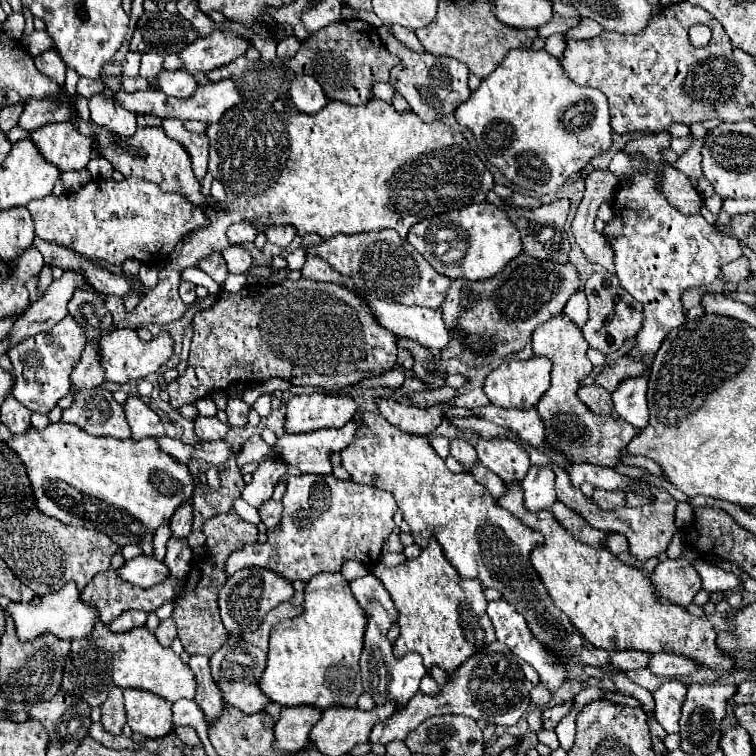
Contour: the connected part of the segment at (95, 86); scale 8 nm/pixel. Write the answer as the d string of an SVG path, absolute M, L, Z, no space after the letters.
M79 77L79 81L77 81L77 93L89 99L97 91L101 91L103 85L105 85L103 81L93 81L93 79L87 79L87 77Z

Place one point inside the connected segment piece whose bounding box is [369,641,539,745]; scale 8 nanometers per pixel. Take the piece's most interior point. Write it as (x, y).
(494, 685)

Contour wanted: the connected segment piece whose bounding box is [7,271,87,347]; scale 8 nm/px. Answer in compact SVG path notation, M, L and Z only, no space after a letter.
M65 271L61 279L53 281L47 287L47 293L37 303L33 303L29 311L15 319L13 329L7 335L9 347L19 345L27 337L53 329L53 325L57 325L67 315L67 303L81 283L87 283L87 279L73 271Z

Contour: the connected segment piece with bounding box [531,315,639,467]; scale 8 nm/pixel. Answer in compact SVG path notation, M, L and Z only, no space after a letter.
M567 315L553 317L541 327L537 327L537 331L533 331L531 345L537 357L549 357L553 361L551 387L537 403L537 413L541 415L545 425L545 443L557 453L567 455L569 463L593 463L613 467L619 461L619 451L627 447L627 443L639 433L639 429L625 423L623 419L615 419L611 415L597 415L589 411L581 403L581 399L577 399L581 381L593 369L587 359L589 345L585 343L579 327Z

